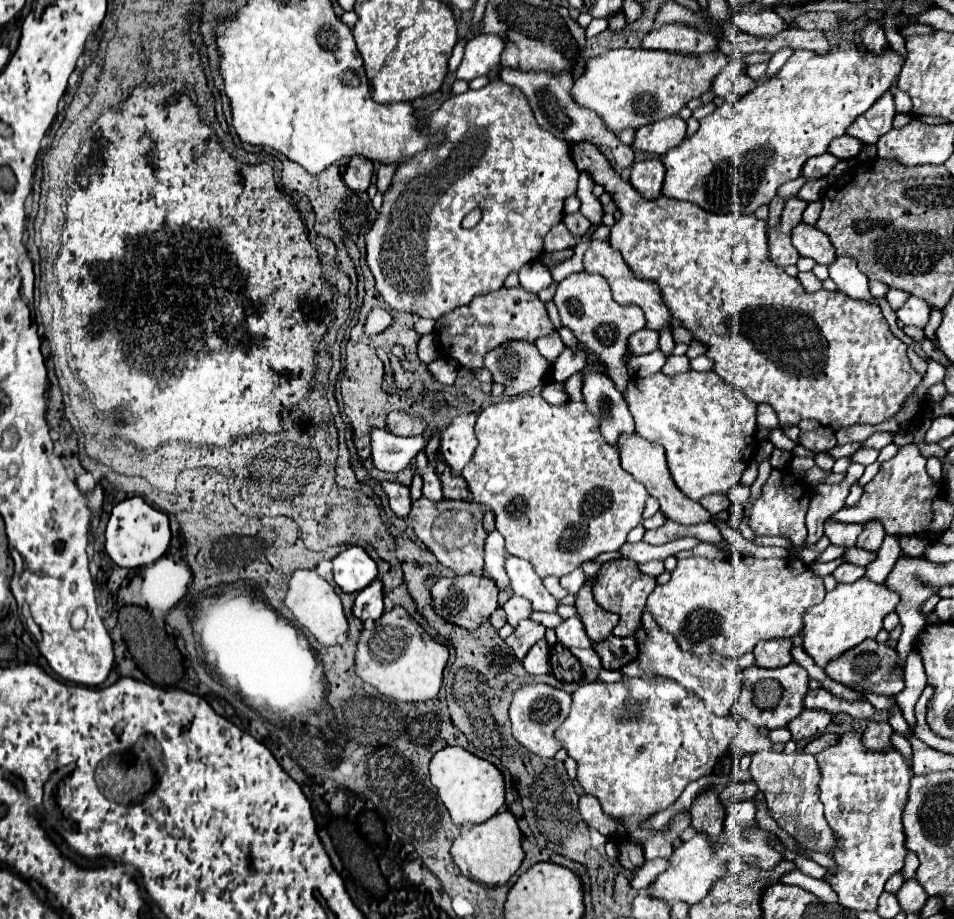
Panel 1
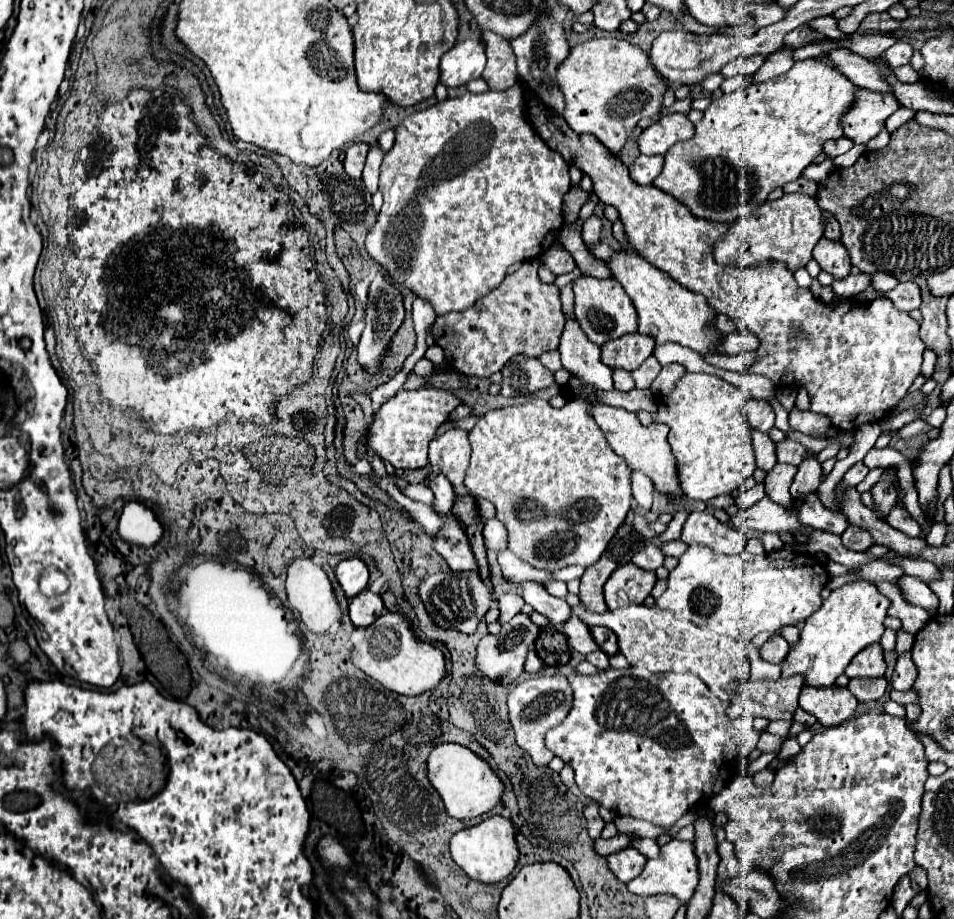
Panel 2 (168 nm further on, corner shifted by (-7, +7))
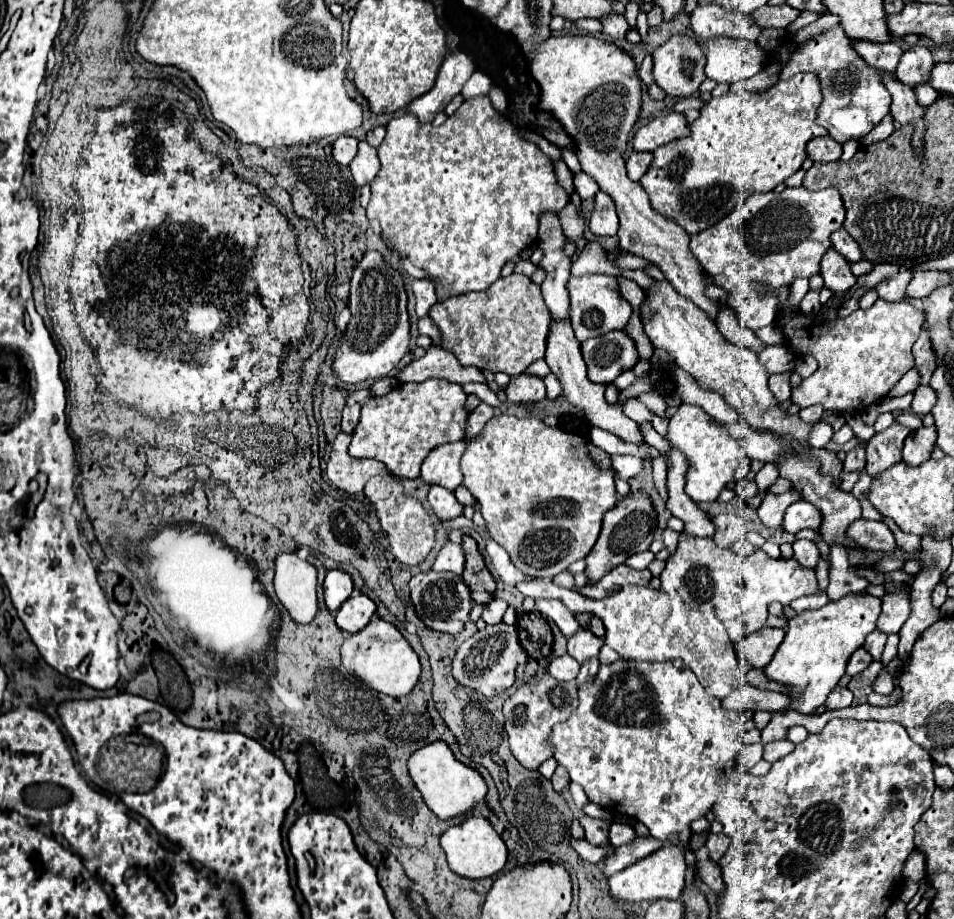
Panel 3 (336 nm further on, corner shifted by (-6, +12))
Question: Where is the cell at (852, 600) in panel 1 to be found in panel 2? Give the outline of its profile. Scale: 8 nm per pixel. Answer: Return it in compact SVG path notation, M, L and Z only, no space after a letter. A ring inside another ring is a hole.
M858 581L834 589L830 597L822 601L822 607L806 619L800 631L800 641L788 651L788 657L782 663L782 677L804 675L804 685L822 689L832 687L856 653L880 641L888 607L888 597L884 597L870 581Z

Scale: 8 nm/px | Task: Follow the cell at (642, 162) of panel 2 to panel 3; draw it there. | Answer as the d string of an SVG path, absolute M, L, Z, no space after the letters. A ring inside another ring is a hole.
M631 152L627 158L627 174L633 182L639 182L643 178L643 174L647 172L649 164L653 160L651 152Z

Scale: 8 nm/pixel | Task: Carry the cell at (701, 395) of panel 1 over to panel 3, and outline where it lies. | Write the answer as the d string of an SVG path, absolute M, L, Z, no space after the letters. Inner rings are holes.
M683 402L677 412L669 418L667 440L671 446L679 448L687 456L687 474L685 474L685 492L693 502L713 502L719 492L733 480L739 462L745 458L743 448L731 436L729 428L717 424L701 406Z

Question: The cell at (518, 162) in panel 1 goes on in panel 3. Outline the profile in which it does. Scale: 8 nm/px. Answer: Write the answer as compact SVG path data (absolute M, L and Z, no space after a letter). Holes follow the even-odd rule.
M475 96L465 100L453 116L449 116L441 126L433 126L433 124L425 124L419 122L415 116L405 114L399 118L393 118L389 122L389 132L383 140L383 144L377 148L379 160L381 160L381 170L375 176L375 180L371 182L371 202L367 206L367 216L379 222L381 228L381 236L387 240L387 244L391 246L391 250L401 258L401 260L409 260L413 266L421 268L427 272L427 280L431 280L435 284L437 290L437 298L439 300L447 300L451 296L459 296L459 294L467 294L473 290L487 290L499 276L501 276L501 268L505 266L507 260L511 260L513 256L517 256L521 250L531 248L533 244L539 242L539 220L541 214L545 212L559 212L565 208L565 204L569 202L569 196L565 194L565 190L557 184L555 178L555 168L553 168L553 160L549 156L545 156L541 152L541 148L535 142L529 142L523 138L521 130L517 126L513 126L499 110L493 108L489 96Z

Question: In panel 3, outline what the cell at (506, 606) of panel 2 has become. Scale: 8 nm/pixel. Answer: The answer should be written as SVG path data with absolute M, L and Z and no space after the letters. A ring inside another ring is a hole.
M493 598L493 600L485 606L481 618L483 618L487 624L499 624L499 622L503 620L503 614L505 614L507 608L509 608L509 604L507 604L505 600L501 600L501 598Z

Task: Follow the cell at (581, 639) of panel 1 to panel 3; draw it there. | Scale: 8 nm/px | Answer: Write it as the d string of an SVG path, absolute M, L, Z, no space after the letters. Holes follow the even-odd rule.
M579 628L575 632L575 636L571 636L569 642L567 642L567 650L577 662L583 662L583 660L587 660L591 656L597 656L601 646L603 646L603 640L597 638L595 634L583 630L583 628Z

